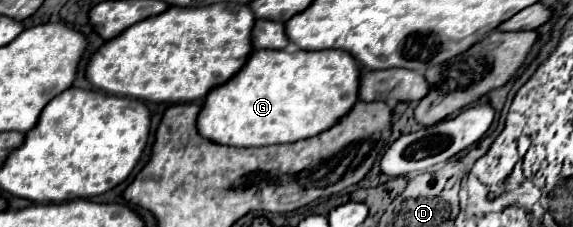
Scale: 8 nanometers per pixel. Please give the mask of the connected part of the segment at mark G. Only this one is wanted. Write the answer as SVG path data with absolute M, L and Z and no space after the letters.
M255 50L237 76L207 94L205 106L197 118L197 128L207 140L237 148L293 144L311 138L313 134L321 134L339 122L339 118L343 118L359 100L359 78L361 68L345 50L297 50L293 54L285 50Z

